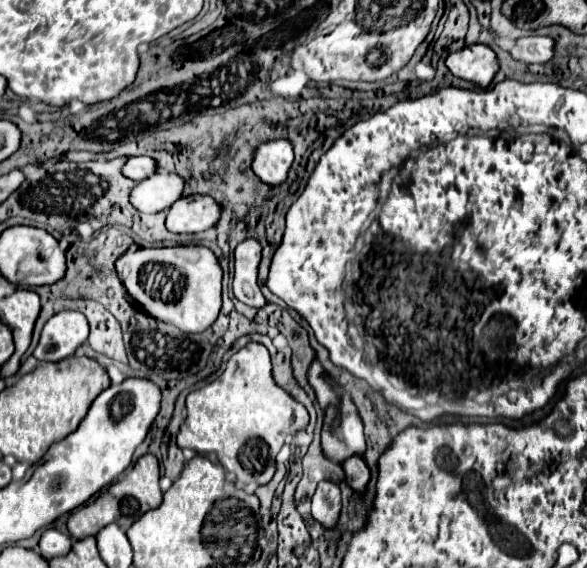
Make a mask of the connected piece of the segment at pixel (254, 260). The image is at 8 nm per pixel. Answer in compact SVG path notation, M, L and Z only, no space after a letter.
M254 239L242 241L234 251L234 297L250 307L262 309L266 299L258 287L258 265L262 247Z

